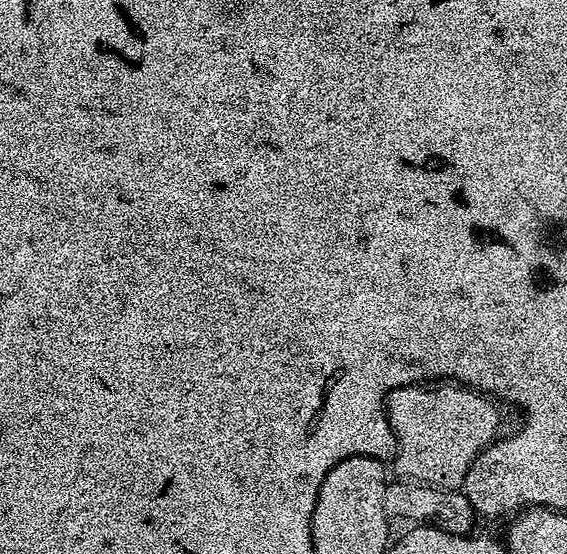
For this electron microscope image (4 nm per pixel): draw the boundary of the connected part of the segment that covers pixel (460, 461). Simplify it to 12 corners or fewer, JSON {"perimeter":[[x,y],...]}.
{"perimeter":[[393,389],[395,476],[462,489],[498,435],[486,395]]}

